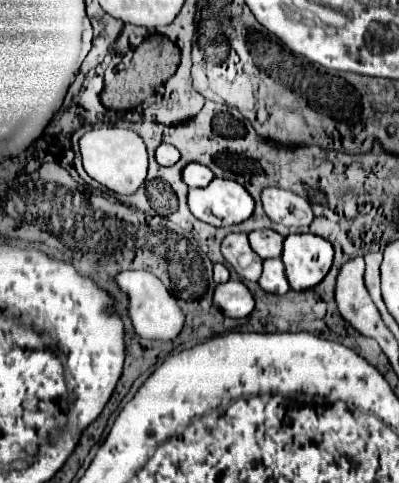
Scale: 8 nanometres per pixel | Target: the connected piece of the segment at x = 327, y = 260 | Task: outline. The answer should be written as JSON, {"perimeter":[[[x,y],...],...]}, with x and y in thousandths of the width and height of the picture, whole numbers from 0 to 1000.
{"perimeter":[[[729,484],[709,513],[714,567],[734,600],[769,600],[794,592],[830,555],[835,509],[789,484]]]}

